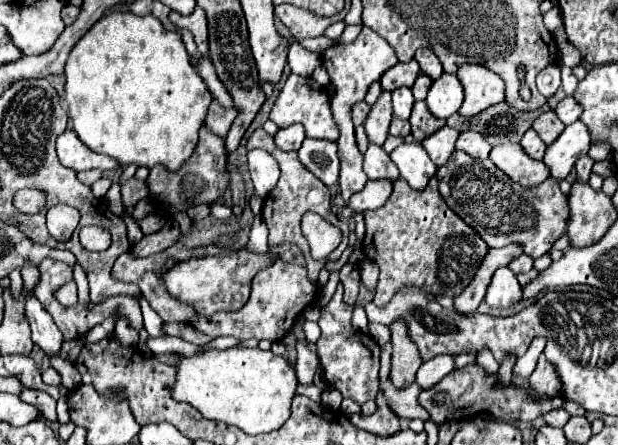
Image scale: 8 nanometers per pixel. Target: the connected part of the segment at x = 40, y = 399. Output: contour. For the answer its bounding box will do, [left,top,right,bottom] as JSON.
[19,389,57,423]

